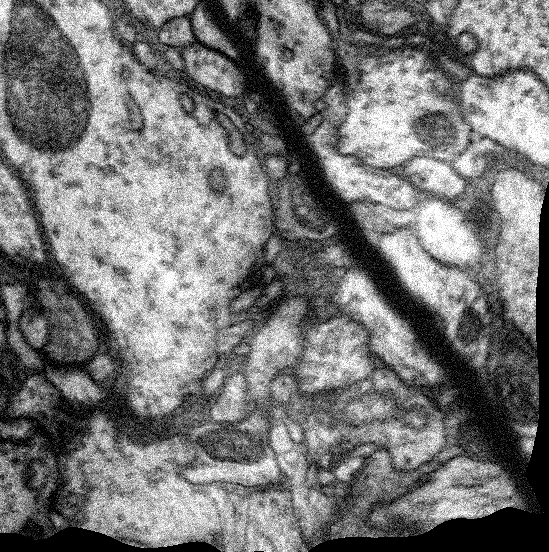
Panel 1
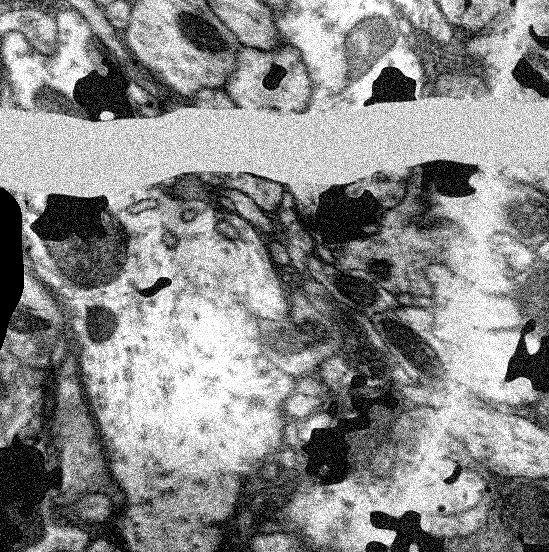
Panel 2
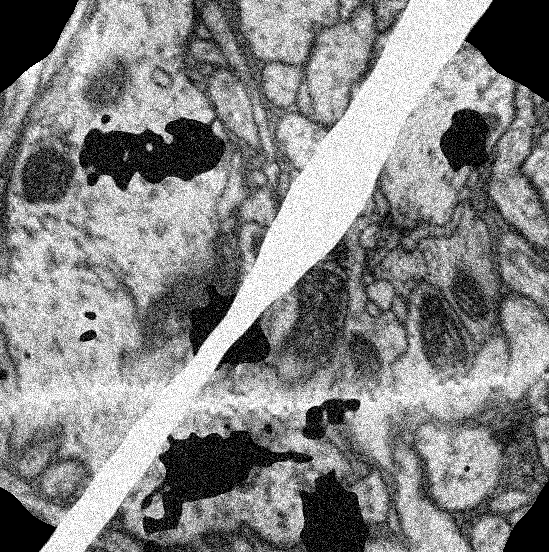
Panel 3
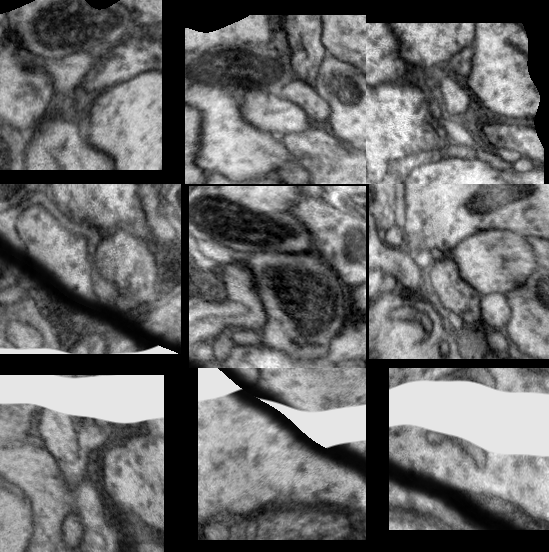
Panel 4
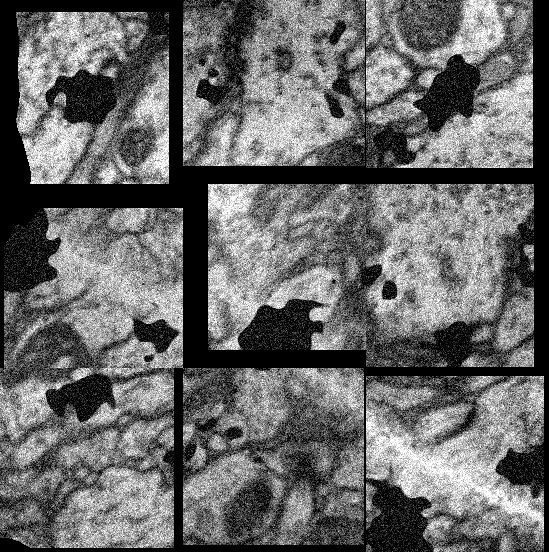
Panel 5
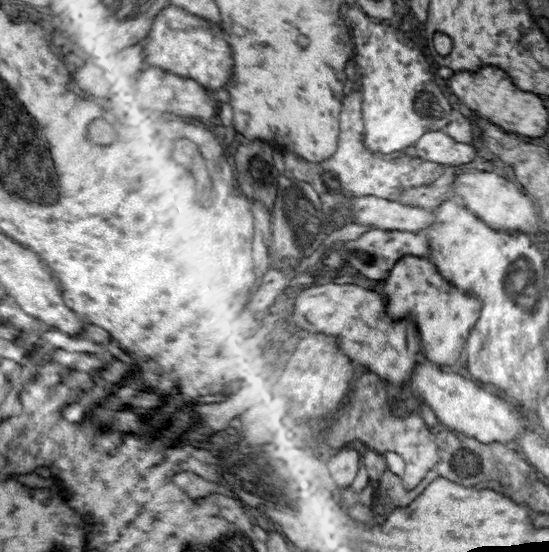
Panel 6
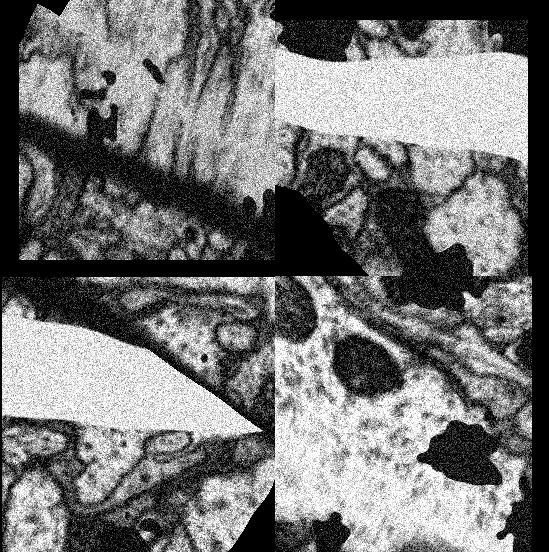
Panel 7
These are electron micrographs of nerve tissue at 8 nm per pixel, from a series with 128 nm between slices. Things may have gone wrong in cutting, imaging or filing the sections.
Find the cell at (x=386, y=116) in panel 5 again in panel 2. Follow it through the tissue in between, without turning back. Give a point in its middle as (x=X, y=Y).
(x=266, y=194)

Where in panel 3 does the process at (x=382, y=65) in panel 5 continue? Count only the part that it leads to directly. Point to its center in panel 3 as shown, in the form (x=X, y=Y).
(x=342, y=55)

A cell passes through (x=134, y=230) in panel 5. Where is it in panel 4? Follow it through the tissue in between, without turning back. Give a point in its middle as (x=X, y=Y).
(x=297, y=91)

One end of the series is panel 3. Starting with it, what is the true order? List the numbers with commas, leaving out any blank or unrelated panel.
3, 7, 2, 4, 1, 6, 5

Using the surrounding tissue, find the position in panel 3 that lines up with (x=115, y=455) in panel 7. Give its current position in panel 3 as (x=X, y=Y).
(x=275, y=540)

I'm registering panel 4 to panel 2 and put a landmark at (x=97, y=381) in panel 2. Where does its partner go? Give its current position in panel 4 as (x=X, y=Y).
(x=334, y=501)

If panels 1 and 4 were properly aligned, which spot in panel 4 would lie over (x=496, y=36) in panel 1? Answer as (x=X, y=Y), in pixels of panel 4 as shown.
(x=410, y=39)

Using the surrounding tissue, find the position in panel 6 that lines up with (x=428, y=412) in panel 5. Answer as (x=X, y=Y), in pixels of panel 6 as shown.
(x=161, y=414)

